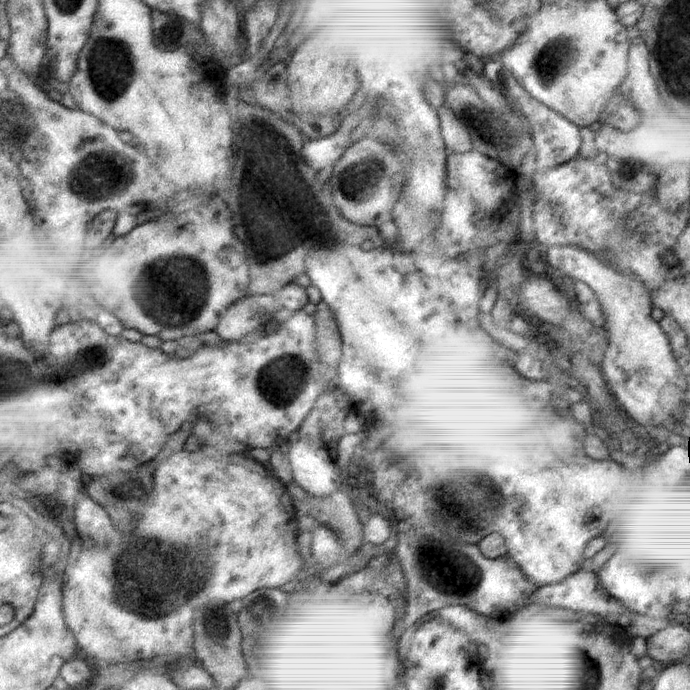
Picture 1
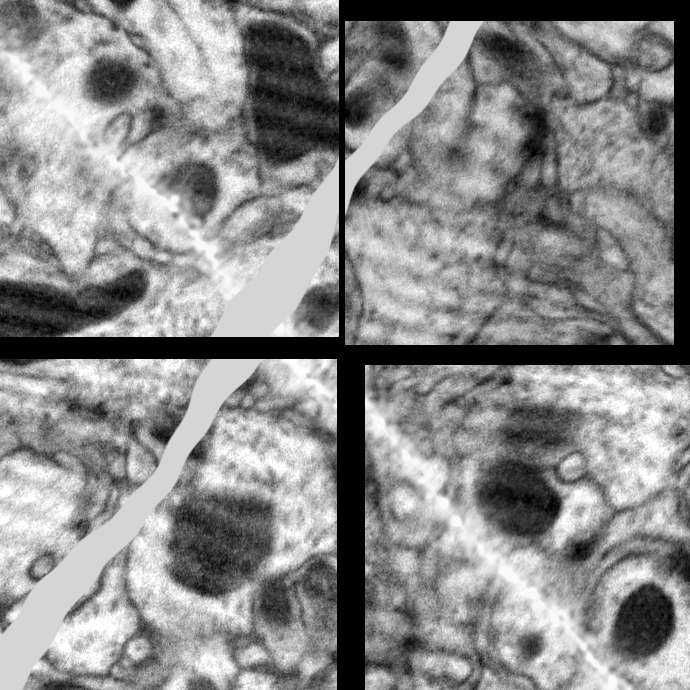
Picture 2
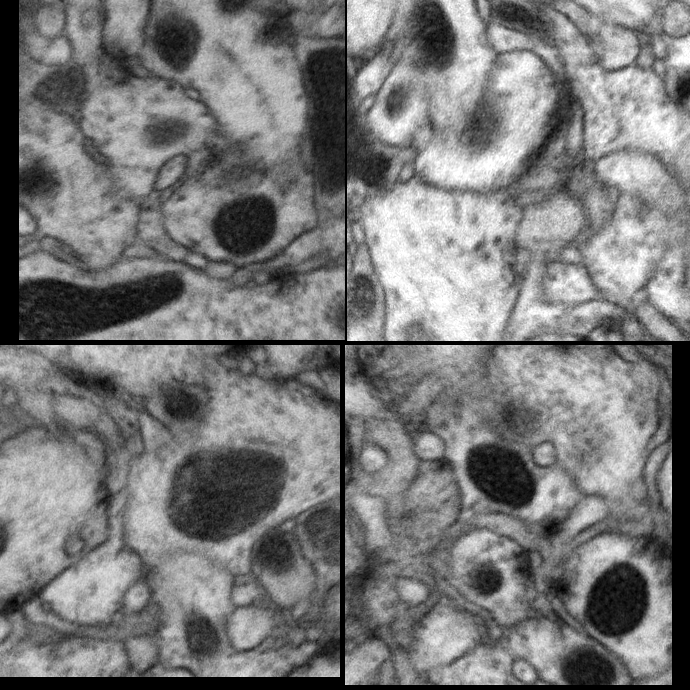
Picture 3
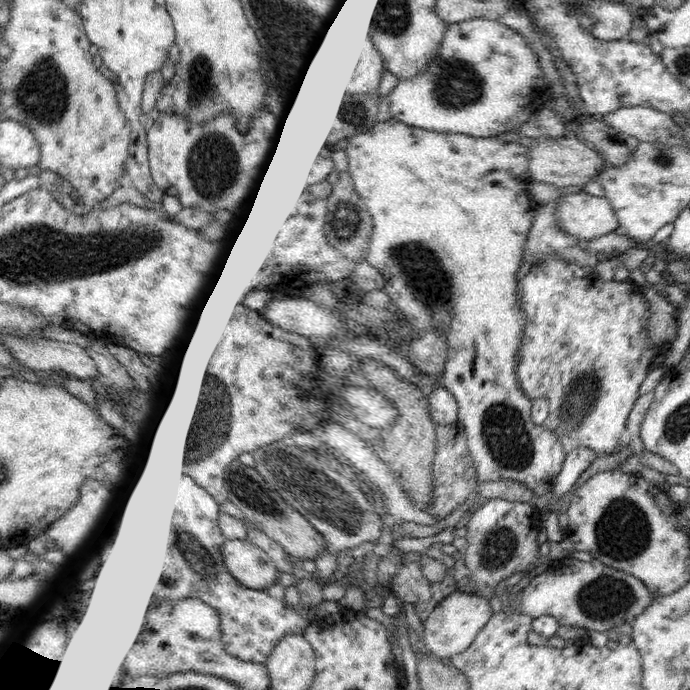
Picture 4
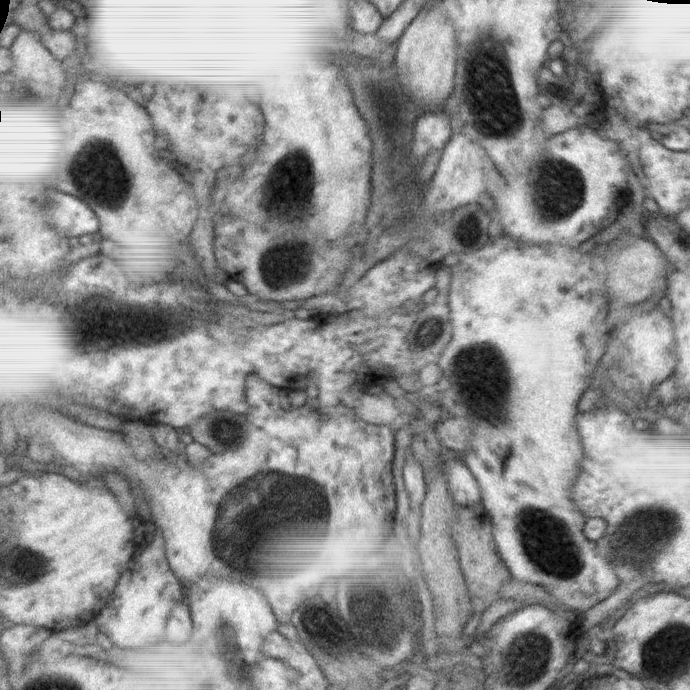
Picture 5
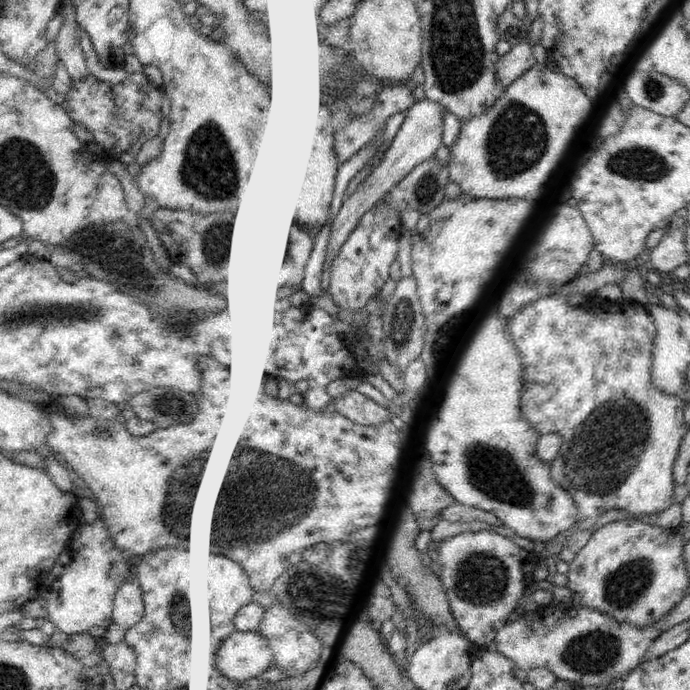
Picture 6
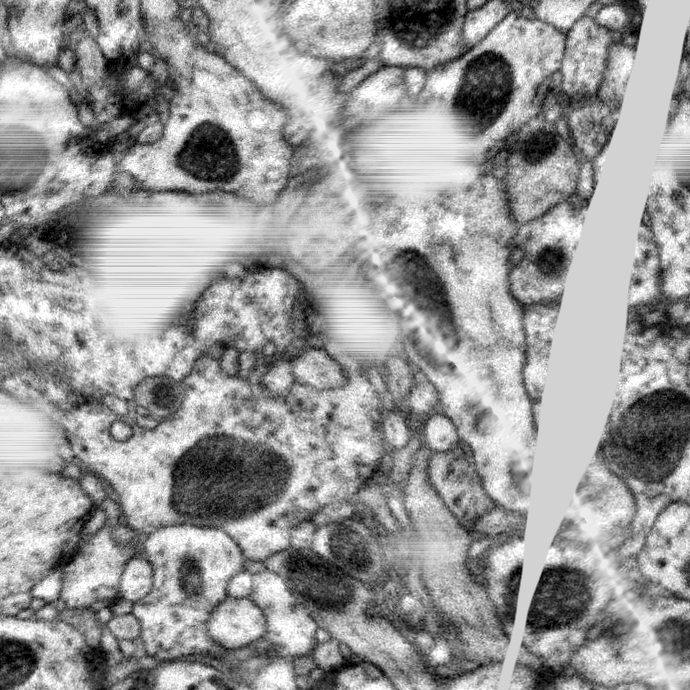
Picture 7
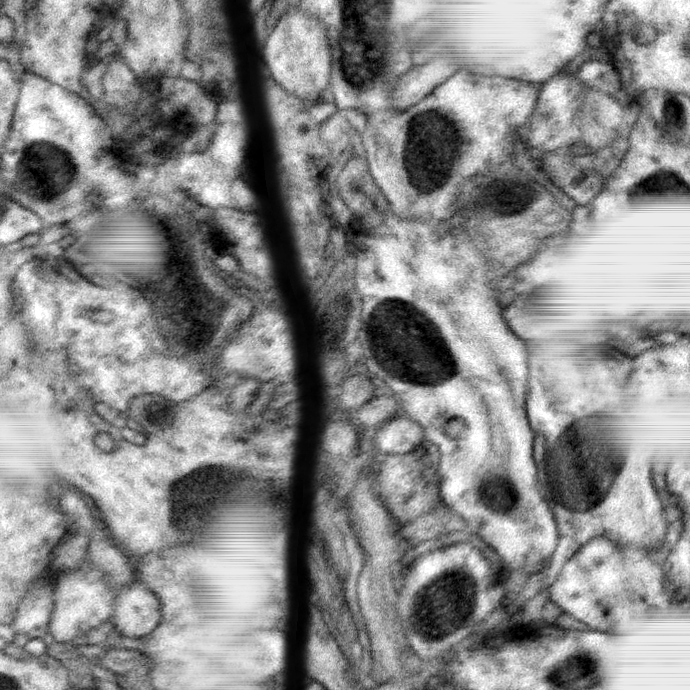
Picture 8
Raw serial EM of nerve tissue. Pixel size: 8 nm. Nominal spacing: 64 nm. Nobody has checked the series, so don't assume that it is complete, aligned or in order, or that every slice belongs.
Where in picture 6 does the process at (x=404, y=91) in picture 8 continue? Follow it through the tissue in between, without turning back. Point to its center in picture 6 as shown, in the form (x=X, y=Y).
(x=521, y=59)

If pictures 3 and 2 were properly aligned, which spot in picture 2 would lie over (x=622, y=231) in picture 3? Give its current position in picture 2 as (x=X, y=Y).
(x=605, y=258)

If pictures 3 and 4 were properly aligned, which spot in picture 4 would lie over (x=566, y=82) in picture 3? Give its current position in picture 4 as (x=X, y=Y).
(x=546, y=51)

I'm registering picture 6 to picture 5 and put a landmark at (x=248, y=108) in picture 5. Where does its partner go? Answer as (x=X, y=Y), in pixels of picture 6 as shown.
(x=153, y=91)

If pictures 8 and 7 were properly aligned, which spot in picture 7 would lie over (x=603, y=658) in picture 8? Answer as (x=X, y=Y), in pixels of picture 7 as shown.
(x=689, y=627)

